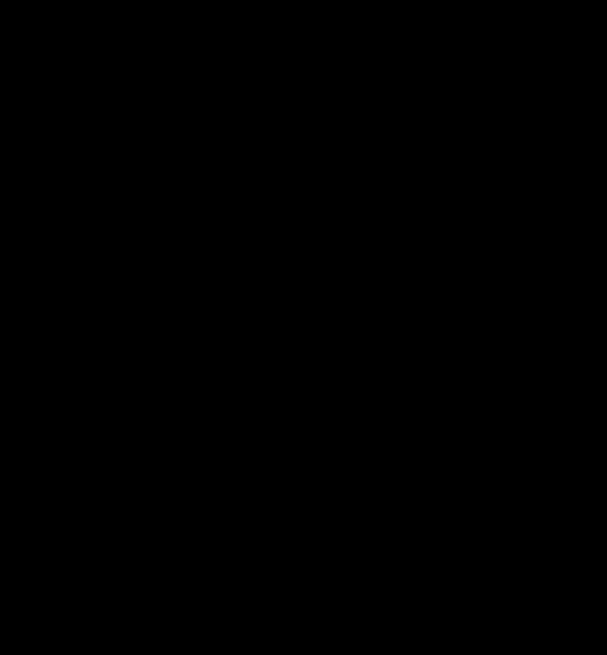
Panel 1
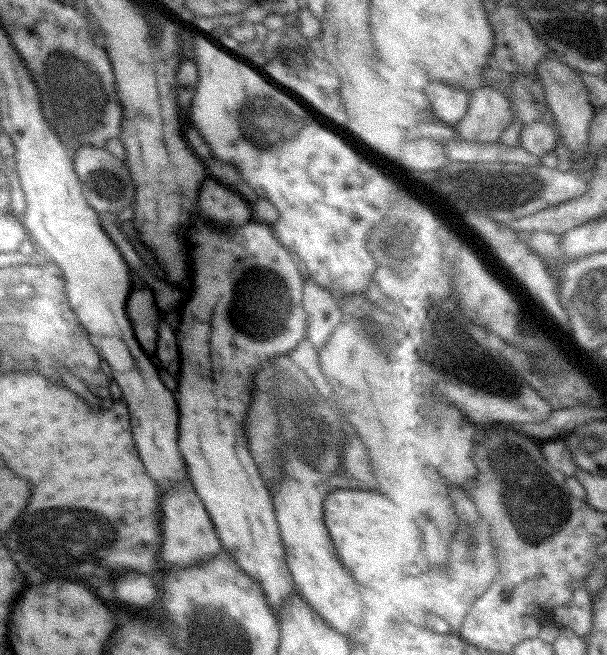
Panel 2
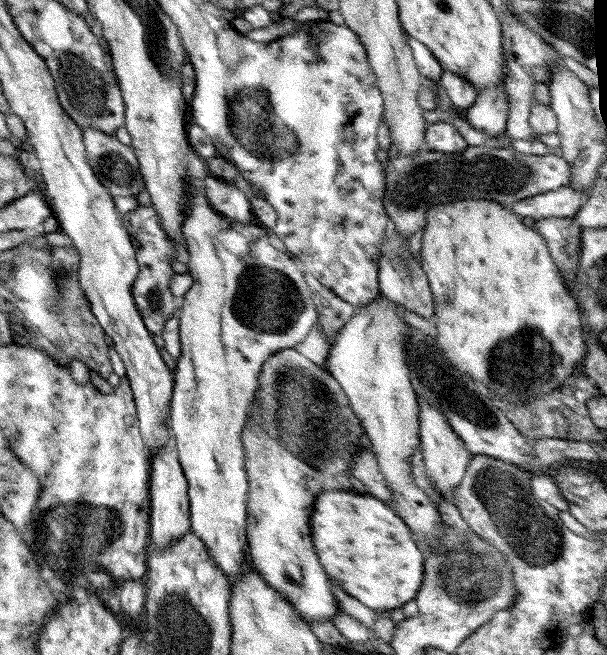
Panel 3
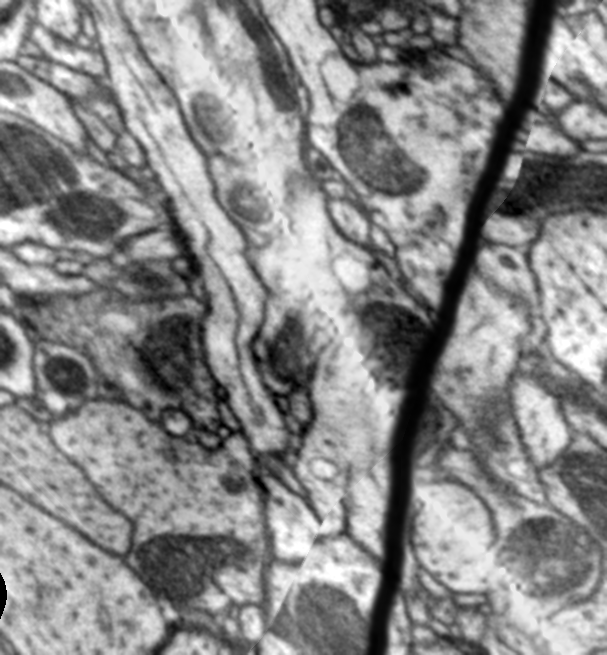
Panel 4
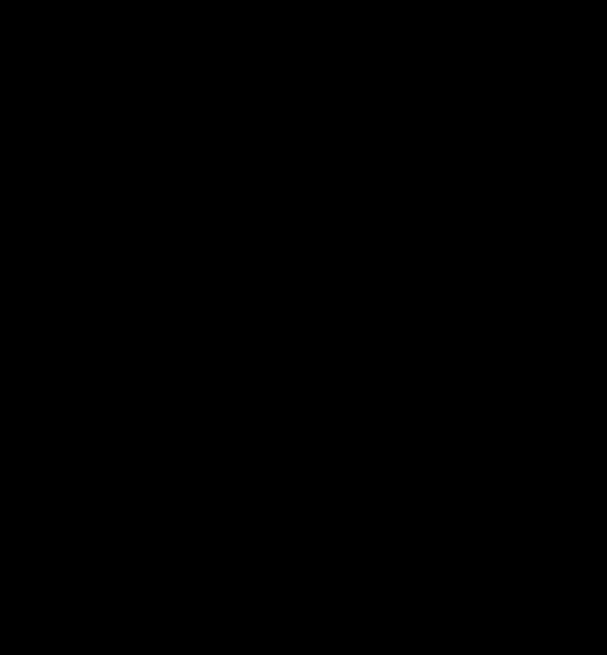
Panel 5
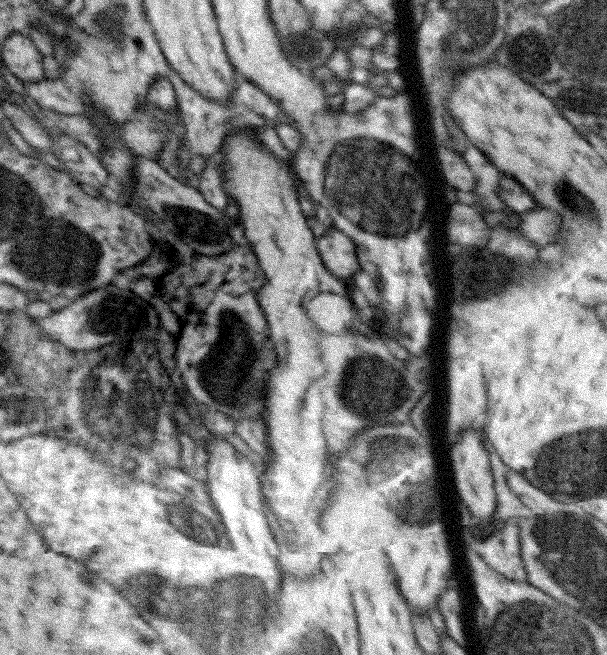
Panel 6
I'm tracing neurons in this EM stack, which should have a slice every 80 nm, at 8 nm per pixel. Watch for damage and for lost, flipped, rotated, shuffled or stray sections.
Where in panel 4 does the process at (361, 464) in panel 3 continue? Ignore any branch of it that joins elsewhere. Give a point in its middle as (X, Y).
(545, 565)

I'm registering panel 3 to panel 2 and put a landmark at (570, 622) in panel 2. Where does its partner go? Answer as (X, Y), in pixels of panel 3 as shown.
(576, 646)

